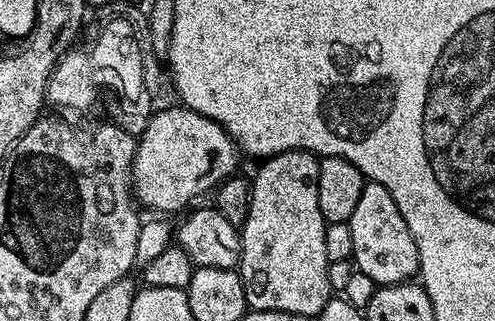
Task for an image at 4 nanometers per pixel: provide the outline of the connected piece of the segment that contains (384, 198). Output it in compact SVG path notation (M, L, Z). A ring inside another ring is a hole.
M365 183L362 198L358 198L358 206L354 206L354 214L346 223L354 238L352 260L355 271L374 278L378 286L402 284L419 273L420 259L414 234L410 234L410 226L406 226L406 218L402 218L402 210L398 210L386 186Z

